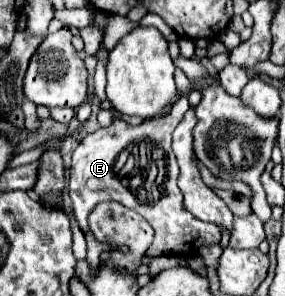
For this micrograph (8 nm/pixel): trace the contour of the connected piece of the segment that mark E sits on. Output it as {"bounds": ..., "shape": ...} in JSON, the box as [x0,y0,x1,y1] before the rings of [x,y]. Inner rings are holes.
{"bounds":[70,68,220,257],"shape":[[[179,68],[174,73],[177,88],[183,92],[174,109],[162,119],[150,119],[138,127],[132,127],[124,121],[114,121],[106,129],[98,129],[92,135],[86,135],[78,149],[72,155],[70,167],[70,199],[74,205],[76,221],[88,241],[96,241],[88,229],[90,211],[102,201],[118,201],[128,209],[140,213],[154,229],[154,241],[148,247],[148,257],[160,255],[194,255],[188,251],[200,249],[204,245],[214,245],[220,241],[216,225],[196,221],[182,205],[180,189],[176,189],[176,157],[172,153],[172,131],[190,109],[188,101],[191,83]],[[128,191],[132,197],[128,197]]]}

